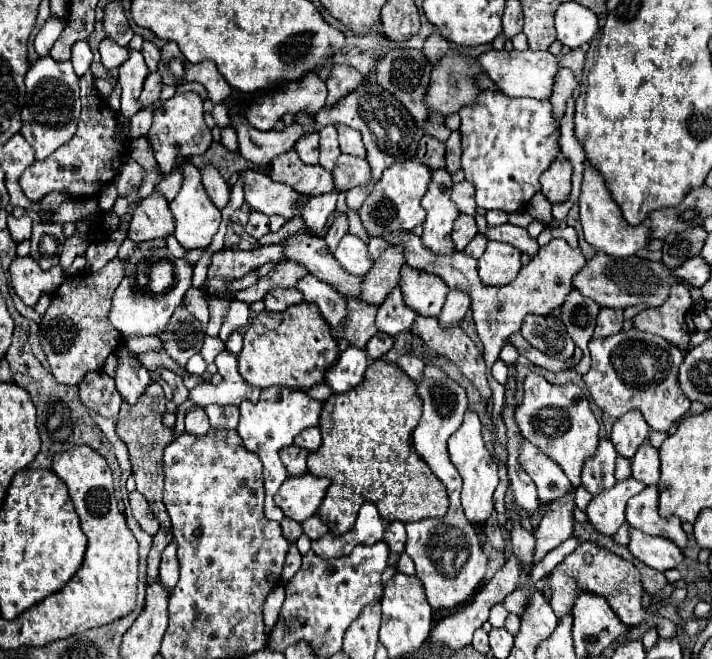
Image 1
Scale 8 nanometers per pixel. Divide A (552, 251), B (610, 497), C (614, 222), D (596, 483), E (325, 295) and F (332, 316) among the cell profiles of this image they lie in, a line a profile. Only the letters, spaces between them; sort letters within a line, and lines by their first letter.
A
B
C
D
E F

